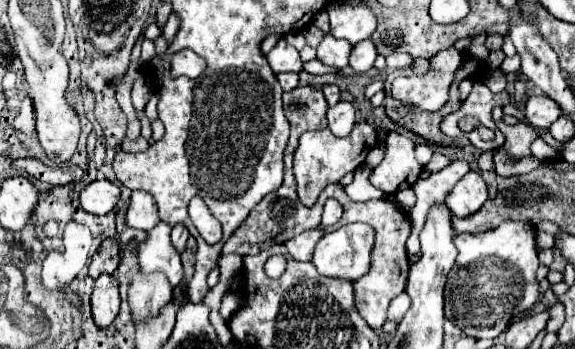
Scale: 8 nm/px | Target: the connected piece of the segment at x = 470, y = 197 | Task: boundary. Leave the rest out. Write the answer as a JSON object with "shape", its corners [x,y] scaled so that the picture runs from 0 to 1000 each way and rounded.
{"shape":[[[812,493],[777,556],[774,585],[791,619],[816,619],[830,607],[847,573],[847,527],[833,493]]]}

